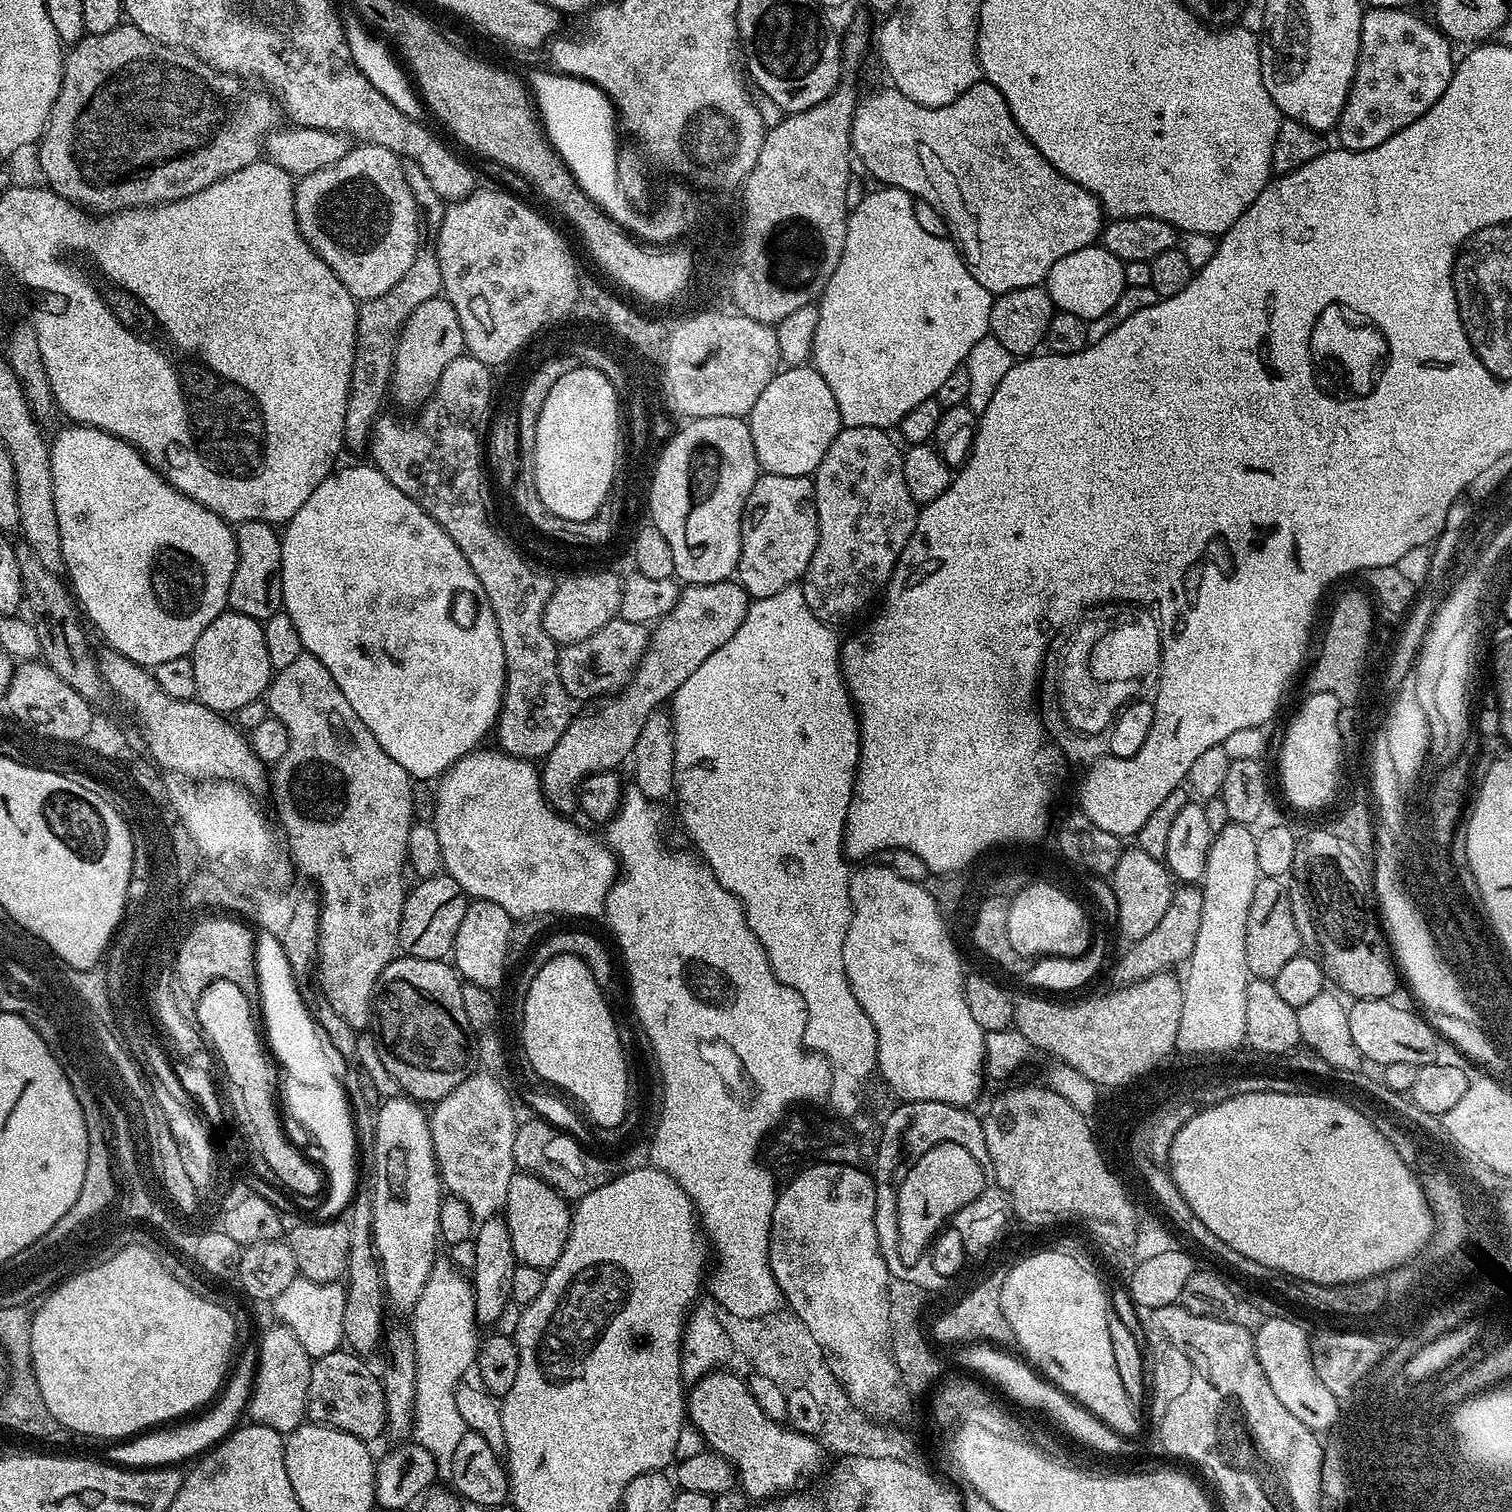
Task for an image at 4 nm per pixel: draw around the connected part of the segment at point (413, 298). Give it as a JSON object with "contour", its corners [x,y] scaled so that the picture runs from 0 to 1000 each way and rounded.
{"contour":[[[280,163],[276,166],[271,179],[263,184],[263,187],[258,189],[255,194],[247,198],[241,198],[235,207],[235,236],[233,245],[233,257],[229,266],[229,282],[228,282],[228,296],[238,299],[244,296],[246,281],[252,274],[251,269],[254,262],[257,261],[259,253],[259,242],[262,236],[262,227],[265,226],[265,219],[267,214],[279,202],[279,200],[289,198],[292,193],[292,179],[290,171],[285,163]]]}

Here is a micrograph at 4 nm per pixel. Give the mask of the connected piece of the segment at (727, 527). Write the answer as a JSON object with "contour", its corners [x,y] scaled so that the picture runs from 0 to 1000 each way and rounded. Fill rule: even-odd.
{"contour":[[[488,275],[464,276],[456,277],[453,280],[453,283],[448,288],[446,286],[437,298],[439,304],[437,304],[437,315],[434,315],[432,337],[437,344],[436,350],[441,353],[443,358],[446,383],[455,388],[472,386],[482,383],[488,374],[493,329],[496,329],[496,324],[499,324],[499,319],[504,310],[494,277]]]}

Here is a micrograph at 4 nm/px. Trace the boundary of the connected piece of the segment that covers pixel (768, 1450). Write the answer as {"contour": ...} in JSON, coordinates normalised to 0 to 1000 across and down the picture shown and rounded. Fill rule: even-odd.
{"contour":[[[474,906],[468,907],[457,916],[456,921],[463,923],[460,926],[460,937],[457,937],[457,944],[462,946],[466,956],[476,963],[479,963],[487,972],[489,983],[497,993],[507,993],[517,988],[521,988],[528,979],[537,976],[542,971],[544,957],[542,952],[526,947],[515,940],[511,940],[504,934],[504,930],[499,925],[499,922],[493,920],[491,912],[487,913],[484,907]],[[471,918],[474,921],[481,921],[476,923],[474,929],[468,923]]]}

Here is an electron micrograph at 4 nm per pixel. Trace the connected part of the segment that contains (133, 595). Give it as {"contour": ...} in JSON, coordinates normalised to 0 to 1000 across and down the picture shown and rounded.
{"contour":[[[48,280],[44,282],[38,287],[37,292],[36,290],[34,292],[33,311],[36,321],[36,337],[38,337],[38,353],[41,356],[40,366],[42,370],[44,384],[49,392],[51,400],[54,403],[58,412],[60,415],[62,413],[69,420],[69,423],[71,425],[69,427],[73,431],[81,433],[84,437],[93,439],[95,442],[102,443],[104,438],[125,433],[131,425],[134,417],[136,417],[136,414],[139,414],[139,411],[142,411],[142,409],[146,407],[151,402],[152,385],[156,376],[156,353],[154,347],[140,339],[136,335],[128,332],[128,329],[118,325],[96,304],[95,299],[88,294],[56,280]]]}

